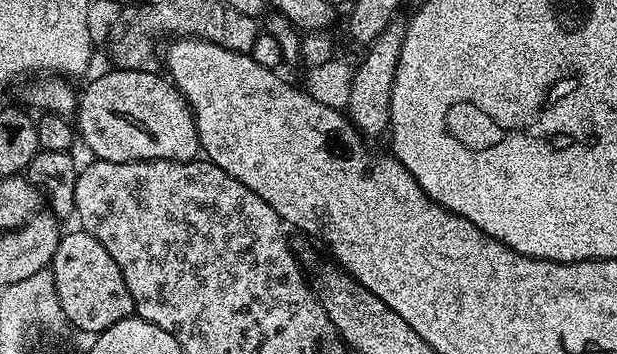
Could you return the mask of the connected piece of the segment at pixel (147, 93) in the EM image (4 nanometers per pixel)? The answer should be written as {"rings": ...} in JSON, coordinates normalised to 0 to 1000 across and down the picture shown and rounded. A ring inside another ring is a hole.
{"rings":[[[180,195],[149,223],[128,260],[120,356],[156,449],[222,460],[227,449],[274,449],[303,460],[326,435],[311,302],[264,209]]]}

